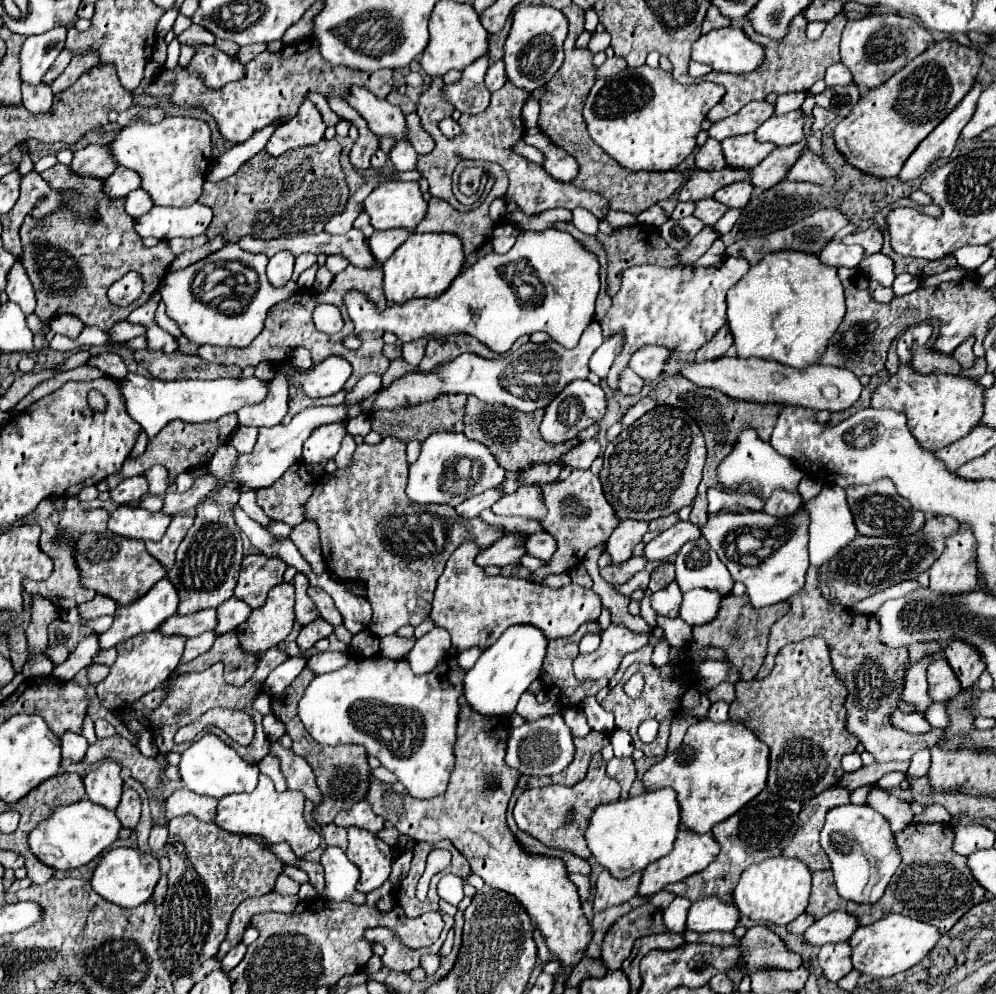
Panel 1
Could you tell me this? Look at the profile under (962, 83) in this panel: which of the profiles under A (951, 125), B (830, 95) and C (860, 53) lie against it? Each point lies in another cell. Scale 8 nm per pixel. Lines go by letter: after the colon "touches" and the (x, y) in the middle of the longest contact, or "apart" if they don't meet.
A: touches (935, 127)
B: touches (852, 109)
C: touches (903, 66)

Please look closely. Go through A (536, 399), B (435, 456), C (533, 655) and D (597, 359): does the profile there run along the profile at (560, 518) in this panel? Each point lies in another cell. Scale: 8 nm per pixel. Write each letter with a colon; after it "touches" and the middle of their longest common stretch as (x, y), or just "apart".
A: apart
B: apart
C: apart
D: apart

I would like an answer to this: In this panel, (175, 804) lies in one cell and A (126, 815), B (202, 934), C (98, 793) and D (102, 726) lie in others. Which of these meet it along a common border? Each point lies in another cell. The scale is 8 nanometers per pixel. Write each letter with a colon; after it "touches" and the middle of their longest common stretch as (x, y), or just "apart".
A: apart
B: touches (191, 815)
C: apart
D: apart

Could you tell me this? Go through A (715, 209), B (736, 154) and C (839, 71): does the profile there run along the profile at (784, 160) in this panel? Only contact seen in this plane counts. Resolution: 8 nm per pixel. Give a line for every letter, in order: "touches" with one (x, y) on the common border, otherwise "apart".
A: apart
B: touches (764, 157)
C: apart

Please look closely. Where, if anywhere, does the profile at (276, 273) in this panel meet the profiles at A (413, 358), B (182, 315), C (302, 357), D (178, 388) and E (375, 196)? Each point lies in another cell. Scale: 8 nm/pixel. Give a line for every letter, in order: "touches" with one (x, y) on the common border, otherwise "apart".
A: apart
B: touches (269, 280)
C: apart
D: apart
E: apart

